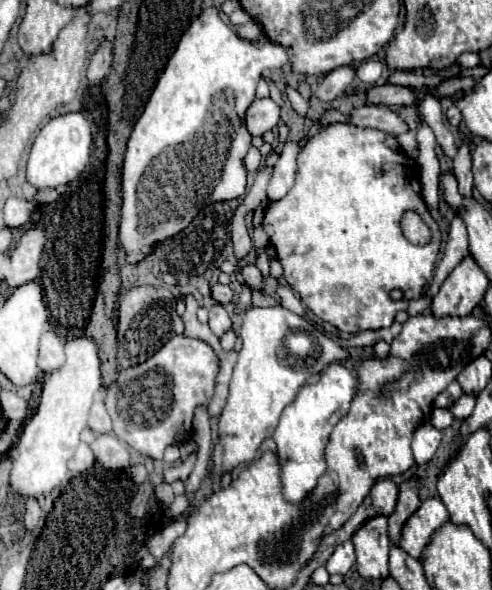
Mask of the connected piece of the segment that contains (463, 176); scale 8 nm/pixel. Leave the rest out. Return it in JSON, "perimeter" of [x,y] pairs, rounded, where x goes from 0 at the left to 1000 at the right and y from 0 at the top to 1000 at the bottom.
{"perimeter":[[[939,241],[931,247],[931,261],[923,264],[923,298],[935,308],[935,329],[959,332],[959,264],[955,264],[955,244]]]}

